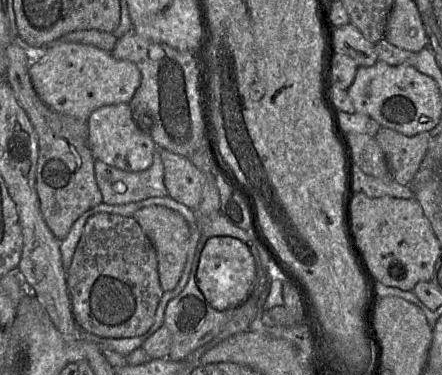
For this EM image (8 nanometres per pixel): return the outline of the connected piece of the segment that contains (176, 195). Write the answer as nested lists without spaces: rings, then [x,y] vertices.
[[[158,149],[164,166],[164,184],[169,196],[196,210],[200,204],[204,176],[189,158]]]

